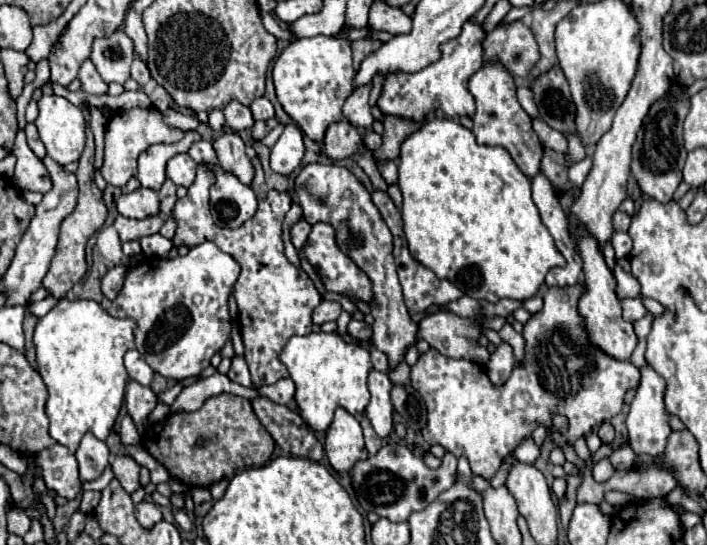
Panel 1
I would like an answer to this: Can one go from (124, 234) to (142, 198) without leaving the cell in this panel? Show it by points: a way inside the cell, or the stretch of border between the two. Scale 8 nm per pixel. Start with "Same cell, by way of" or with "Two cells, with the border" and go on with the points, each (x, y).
Two cells, with the border (119, 214), (123, 215), (123, 217), (128, 217), (129, 219), (138, 220), (161, 215)

